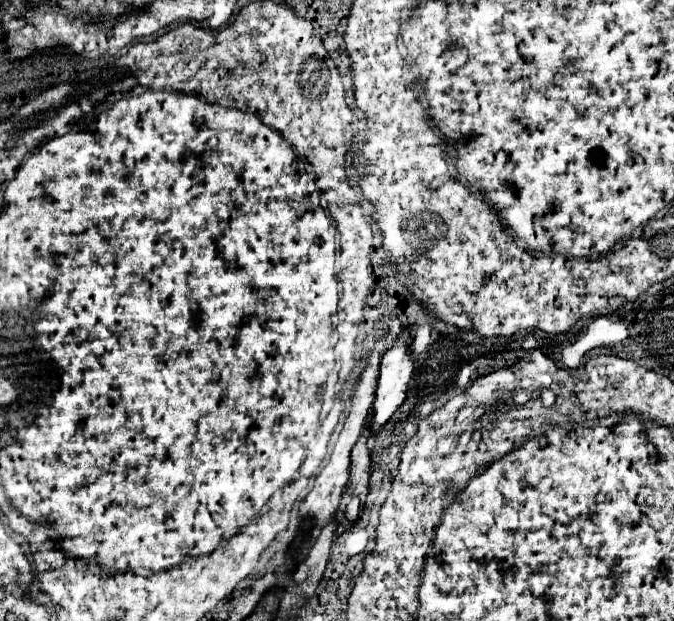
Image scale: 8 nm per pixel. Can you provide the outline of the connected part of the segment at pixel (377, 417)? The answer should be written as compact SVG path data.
M403 331L383 359L381 359L381 369L379 369L379 381L375 389L375 399L373 399L373 417L369 421L369 429L373 431L373 437L379 435L383 425L391 419L391 415L401 407L405 401L407 385L413 375L415 359L411 357L409 349L405 347L409 339L409 331Z

